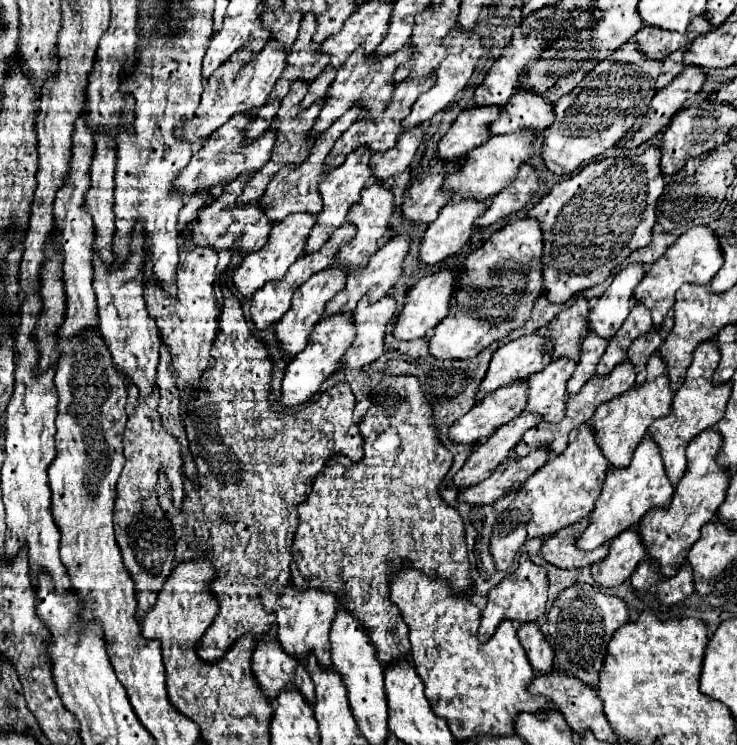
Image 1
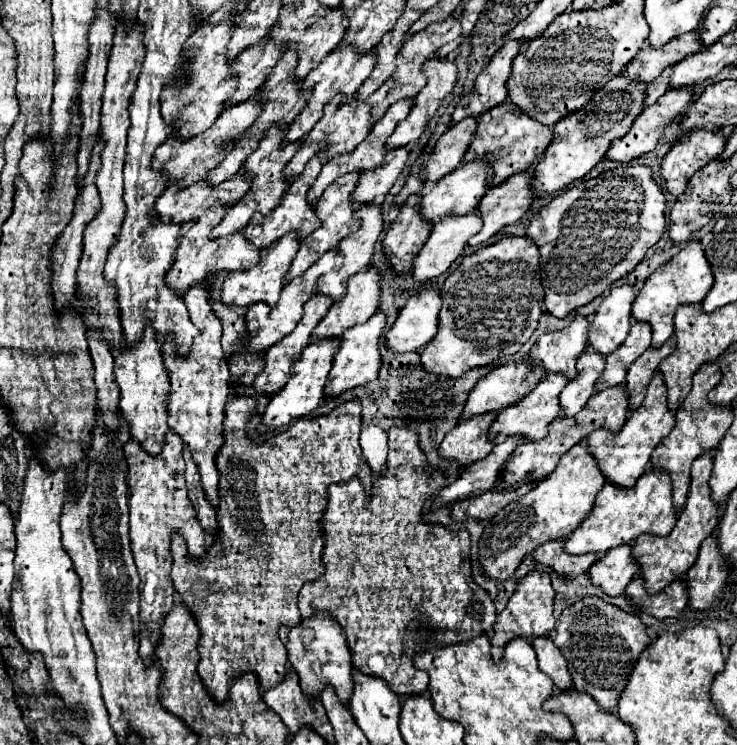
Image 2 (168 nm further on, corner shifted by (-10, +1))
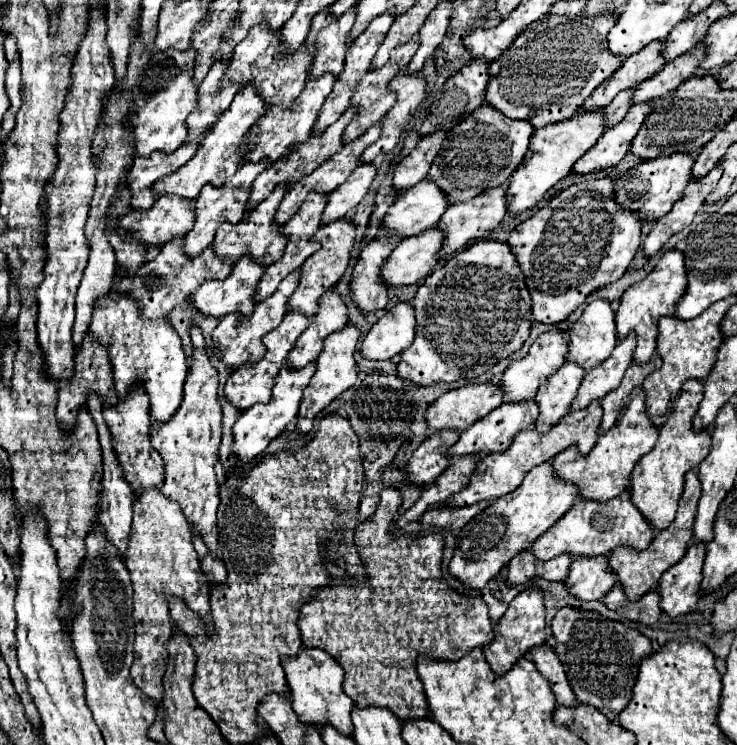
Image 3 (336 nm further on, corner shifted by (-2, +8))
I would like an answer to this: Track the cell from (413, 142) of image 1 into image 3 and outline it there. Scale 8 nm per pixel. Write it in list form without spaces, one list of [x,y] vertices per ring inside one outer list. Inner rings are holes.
[[[362,162],[356,168],[356,172],[352,172],[352,176],[328,196],[328,208],[324,210],[322,224],[326,224],[328,220],[338,220],[340,216],[350,216],[350,212],[366,196],[370,184],[376,178],[376,172],[378,172],[378,168],[372,162],[370,164]]]

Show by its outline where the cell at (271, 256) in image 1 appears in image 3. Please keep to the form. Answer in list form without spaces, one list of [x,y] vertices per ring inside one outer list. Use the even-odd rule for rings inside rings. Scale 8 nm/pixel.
[[[242,256],[232,274],[224,280],[208,280],[204,282],[194,294],[192,294],[192,302],[198,310],[202,310],[204,314],[210,314],[210,316],[216,316],[216,318],[222,318],[224,314],[230,314],[230,312],[240,312],[244,316],[252,316],[254,312],[254,306],[256,306],[256,300],[254,300],[254,292],[258,288],[258,282],[260,278],[264,276],[266,272],[266,266],[262,266],[260,262],[256,262],[254,256]]]

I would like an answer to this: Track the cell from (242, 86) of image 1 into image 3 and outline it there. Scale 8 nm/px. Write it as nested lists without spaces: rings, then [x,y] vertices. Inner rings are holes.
[[[186,142],[182,144],[176,152],[152,152],[150,156],[136,156],[134,164],[128,172],[128,186],[132,192],[136,192],[136,200],[132,200],[132,208],[150,208],[156,202],[156,192],[154,192],[154,182],[182,164],[186,164],[194,152],[200,148],[200,142]]]

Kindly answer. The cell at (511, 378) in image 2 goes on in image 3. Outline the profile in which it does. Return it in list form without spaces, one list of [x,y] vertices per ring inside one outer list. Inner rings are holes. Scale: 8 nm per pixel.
[[[466,384],[462,388],[446,392],[444,396],[440,396],[440,400],[432,402],[426,412],[426,420],[434,430],[454,428],[462,432],[472,422],[498,408],[502,400],[504,390],[500,384]]]

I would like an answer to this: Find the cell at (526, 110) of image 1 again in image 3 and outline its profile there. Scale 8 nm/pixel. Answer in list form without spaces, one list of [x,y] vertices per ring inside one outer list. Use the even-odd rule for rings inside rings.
[[[482,104],[466,120],[462,120],[448,132],[448,138],[442,144],[442,152],[430,166],[428,178],[434,178],[436,184],[440,184],[444,192],[448,192],[450,204],[472,200],[482,190],[500,186],[510,178],[510,174],[524,160],[532,132],[534,126],[528,124],[528,120],[510,120],[490,104]],[[508,150],[510,150],[510,164],[508,164]]]

